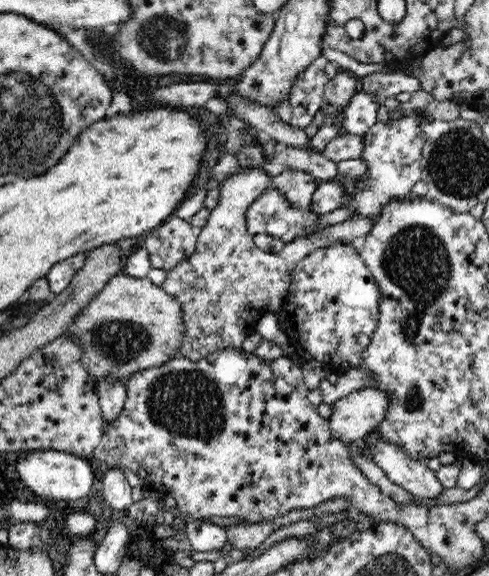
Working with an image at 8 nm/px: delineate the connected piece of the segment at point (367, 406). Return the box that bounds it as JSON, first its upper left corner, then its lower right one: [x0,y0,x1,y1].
[328,388,387,447]

